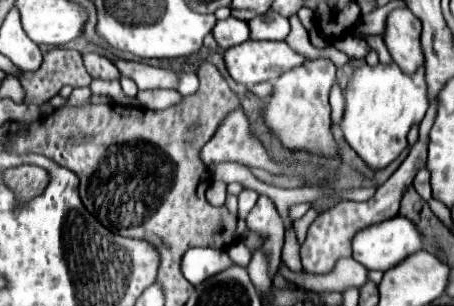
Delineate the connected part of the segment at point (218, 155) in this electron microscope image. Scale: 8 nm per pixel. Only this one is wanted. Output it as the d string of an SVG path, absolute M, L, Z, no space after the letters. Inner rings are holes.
M241 108L231 110L221 120L217 132L203 146L201 158L205 164L241 160L245 166L265 168L271 174L279 174L261 142L251 134L249 122Z

